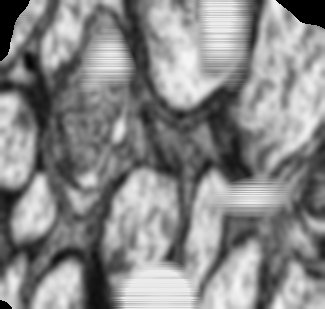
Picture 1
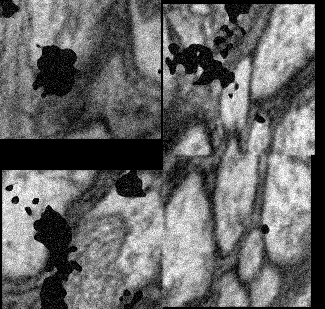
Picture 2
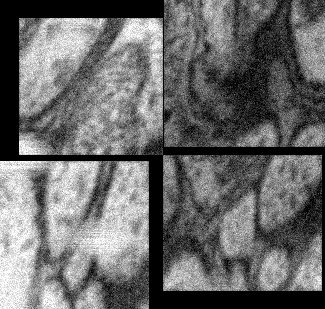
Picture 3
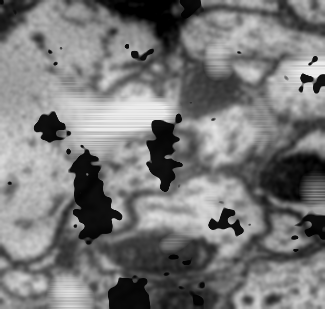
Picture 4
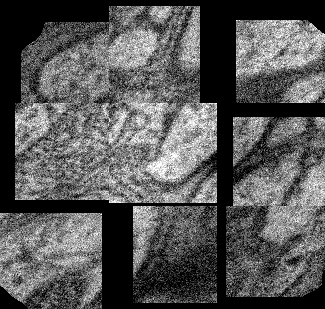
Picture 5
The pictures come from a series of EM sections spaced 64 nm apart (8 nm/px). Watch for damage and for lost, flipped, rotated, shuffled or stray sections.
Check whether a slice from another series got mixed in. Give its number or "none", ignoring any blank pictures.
4

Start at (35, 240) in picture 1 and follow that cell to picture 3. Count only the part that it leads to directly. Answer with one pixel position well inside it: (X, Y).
(237, 235)

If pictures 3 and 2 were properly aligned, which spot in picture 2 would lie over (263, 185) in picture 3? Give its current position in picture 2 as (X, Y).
(258, 48)

